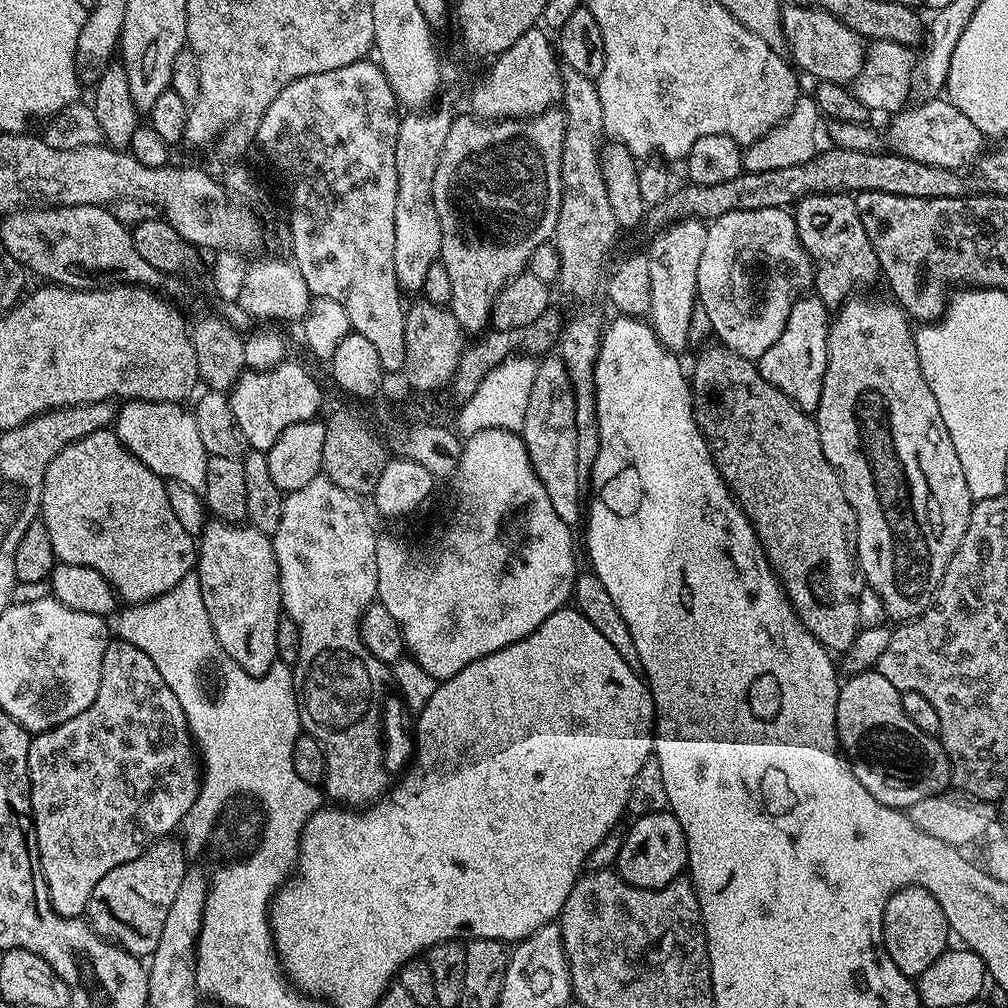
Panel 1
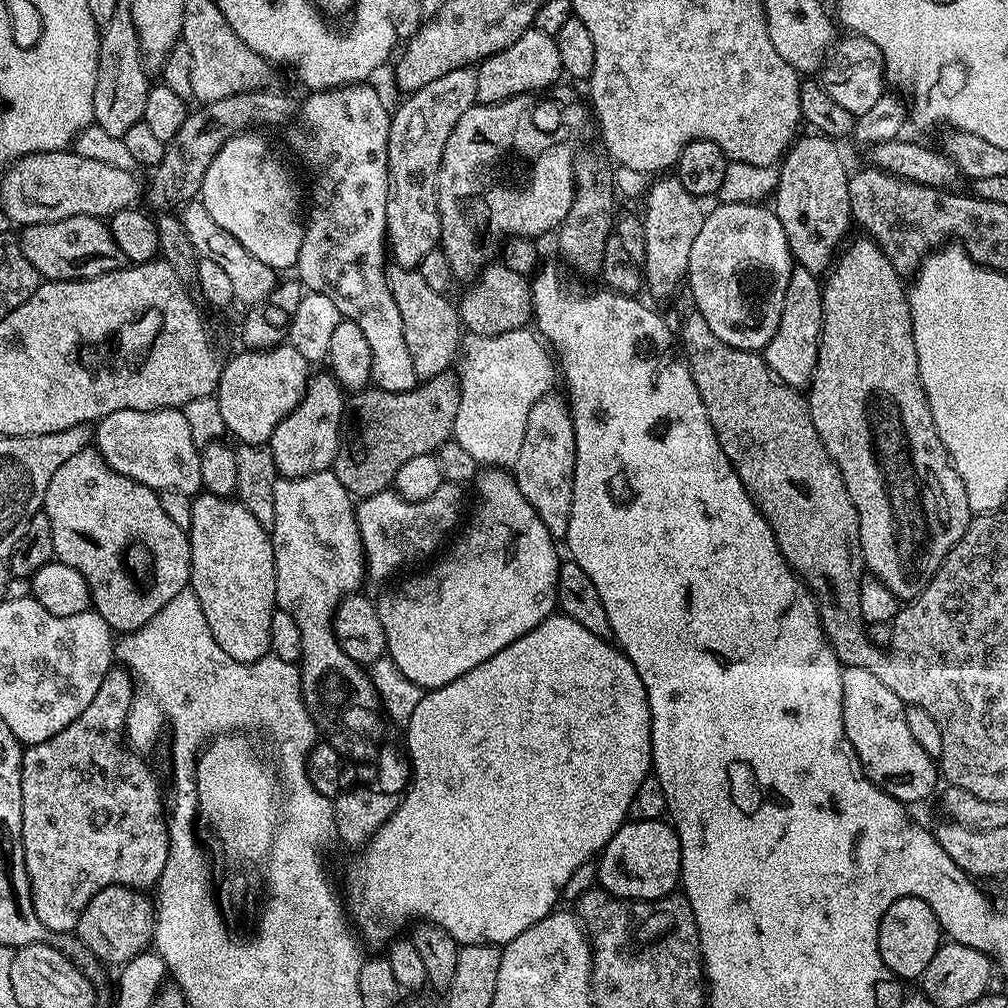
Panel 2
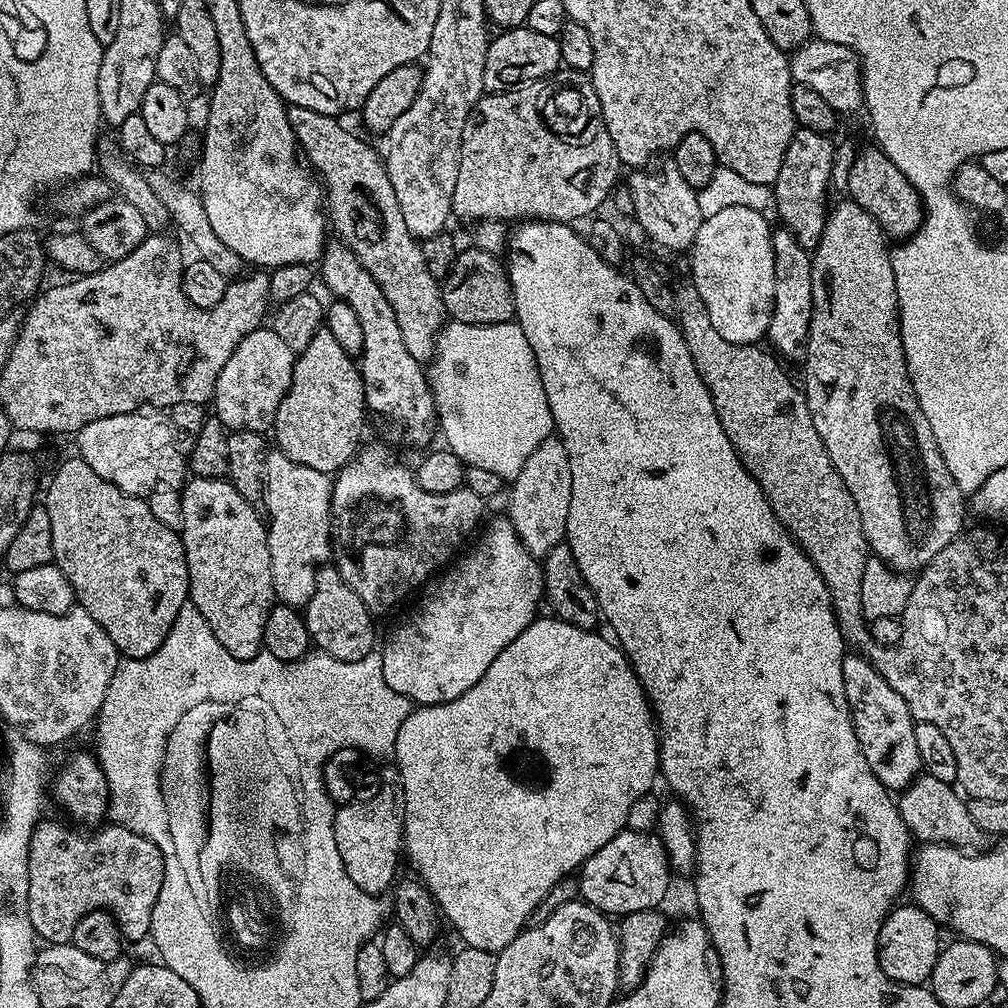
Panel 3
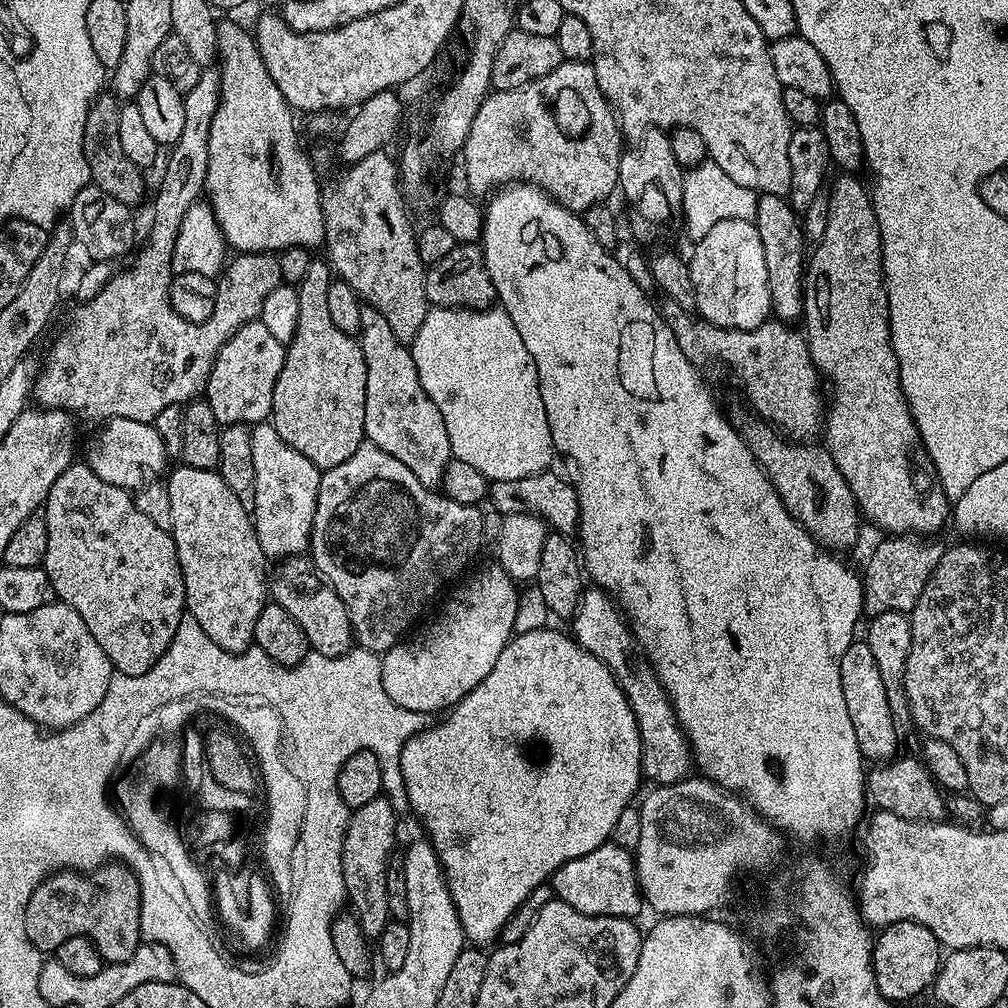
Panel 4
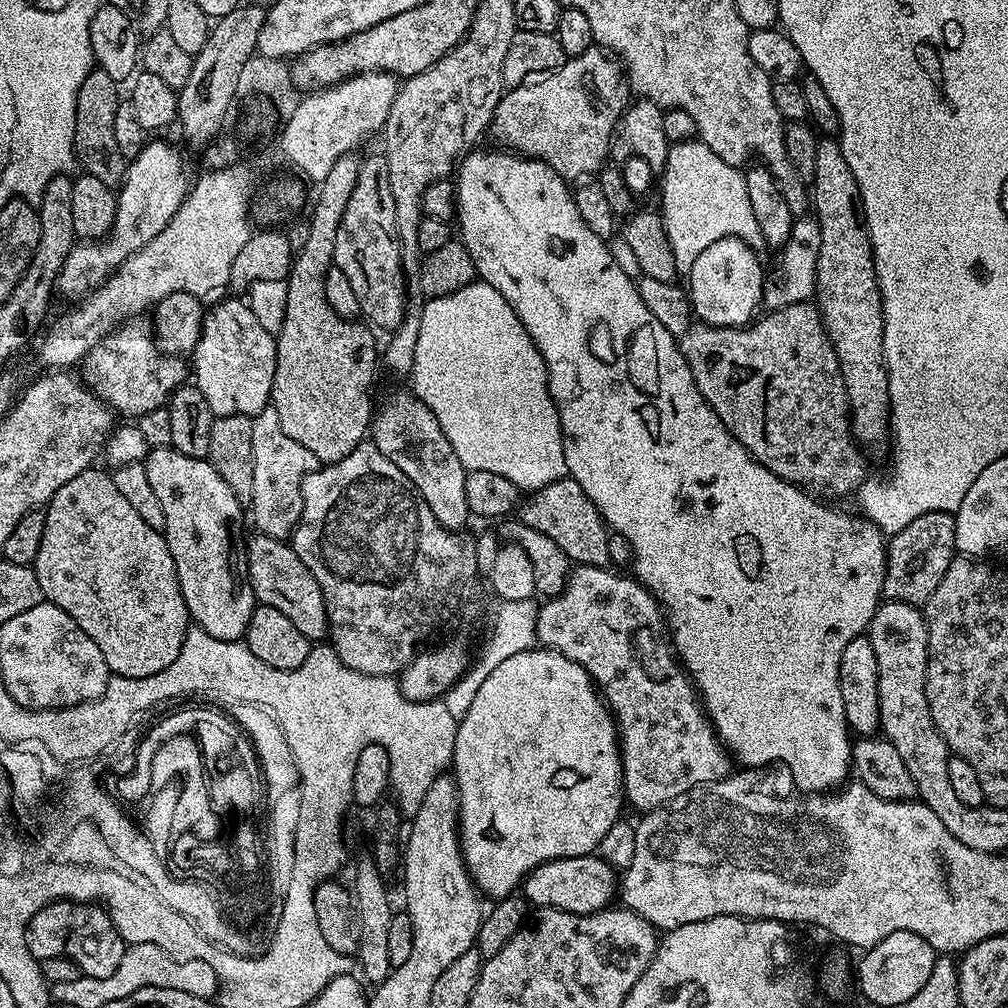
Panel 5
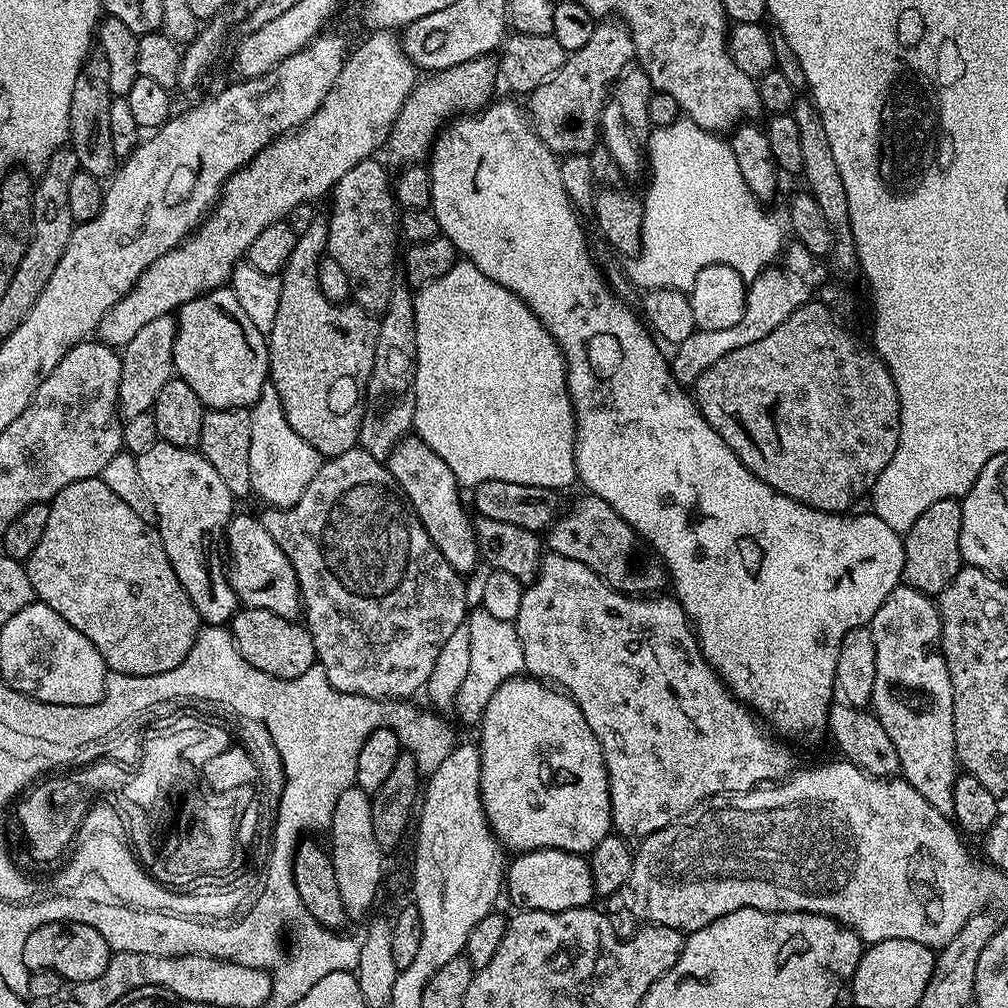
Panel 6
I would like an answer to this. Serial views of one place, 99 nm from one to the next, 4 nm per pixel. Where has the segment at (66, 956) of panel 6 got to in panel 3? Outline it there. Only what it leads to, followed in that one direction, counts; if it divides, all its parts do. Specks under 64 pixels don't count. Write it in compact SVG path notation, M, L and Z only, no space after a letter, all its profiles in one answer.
M45 819L32 829L30 846L28 847L28 895L26 911L28 921L37 937L48 944L69 943L74 934L74 926L86 914L106 911L116 920L120 927L120 935L125 941L140 940L152 931L152 911L160 895L156 889L165 891L165 876L160 873L160 859L156 855L158 849L152 848L144 840L119 829L109 829L108 832L95 835L92 832L83 834L67 828L64 824L55 824Z

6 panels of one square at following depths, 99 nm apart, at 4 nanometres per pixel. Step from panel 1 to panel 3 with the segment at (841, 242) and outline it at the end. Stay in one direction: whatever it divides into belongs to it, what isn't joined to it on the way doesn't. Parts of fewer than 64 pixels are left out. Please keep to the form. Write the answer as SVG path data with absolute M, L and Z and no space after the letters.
M805 128L797 130L790 138L790 146L786 146L786 158L782 158L782 170L778 170L778 178L774 185L774 209L776 208L777 214L780 215L779 223L788 228L790 234L794 234L794 238L803 248L809 250L816 249L820 244L822 230L826 226L830 211L828 194L830 195L829 180L834 144L828 140L831 139L823 132Z

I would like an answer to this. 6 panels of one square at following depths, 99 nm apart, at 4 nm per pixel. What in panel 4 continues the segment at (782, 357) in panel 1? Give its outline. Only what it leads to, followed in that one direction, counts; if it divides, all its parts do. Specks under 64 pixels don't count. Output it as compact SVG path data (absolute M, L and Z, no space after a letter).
M760 194L756 197L758 239L766 257L766 278L770 286L772 316L785 322L796 322L804 314L804 273L806 271L806 239L797 209L783 196Z

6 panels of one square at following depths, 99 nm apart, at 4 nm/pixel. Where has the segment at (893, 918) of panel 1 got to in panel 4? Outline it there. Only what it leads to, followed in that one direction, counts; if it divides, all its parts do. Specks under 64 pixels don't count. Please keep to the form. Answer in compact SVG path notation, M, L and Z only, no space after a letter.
M903 920L894 922L875 937L872 946L872 969L876 975L878 990L887 1000L912 1000L919 992L933 987L936 974L942 963L942 945L940 941L918 922Z

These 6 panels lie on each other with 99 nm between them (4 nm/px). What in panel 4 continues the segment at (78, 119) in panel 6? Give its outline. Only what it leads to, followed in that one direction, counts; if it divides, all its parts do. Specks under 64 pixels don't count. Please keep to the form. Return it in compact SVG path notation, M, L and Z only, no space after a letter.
M104 92L96 97L87 112L86 125L83 131L83 154L90 166L91 183L98 186L110 198L117 198L128 207L135 207L144 196L146 184L143 171L136 167L119 144L118 114L120 112L119 99L111 93Z

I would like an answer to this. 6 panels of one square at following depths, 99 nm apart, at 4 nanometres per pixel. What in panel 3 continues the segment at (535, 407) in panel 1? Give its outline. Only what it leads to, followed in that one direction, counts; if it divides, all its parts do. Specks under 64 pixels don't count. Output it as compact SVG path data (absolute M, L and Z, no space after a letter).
M549 438L526 458L526 466L511 481L512 493L508 496L508 509L506 515L516 528L522 546L537 558L548 555L554 546L565 543L566 540L566 514L570 514L570 458L566 454L566 446L558 438Z

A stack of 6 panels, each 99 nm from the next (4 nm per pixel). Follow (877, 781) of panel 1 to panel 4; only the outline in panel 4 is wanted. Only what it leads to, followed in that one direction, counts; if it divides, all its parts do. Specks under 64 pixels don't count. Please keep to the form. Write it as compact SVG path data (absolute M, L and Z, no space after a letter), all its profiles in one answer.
M856 638L850 646L846 646L846 654L842 654L842 695L846 698L846 710L850 710L850 726L854 726L854 738L858 738L860 753L868 762L887 762L897 755L896 747L900 744L901 733L892 716L893 701L888 700L890 689L882 682L882 674L878 674L878 661L870 651L867 639Z

